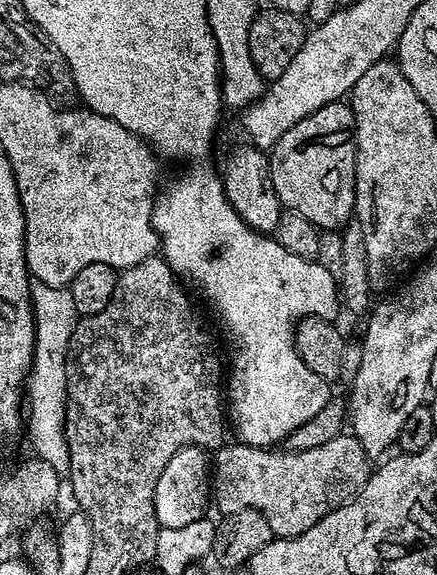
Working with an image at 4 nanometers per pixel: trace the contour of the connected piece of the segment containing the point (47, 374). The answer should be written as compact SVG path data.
M35 282L30 289L34 304L34 360L24 388L24 431L30 434L33 454L42 459L59 477L69 476L70 454L66 440L66 358L72 333L79 321L69 289L48 288Z

